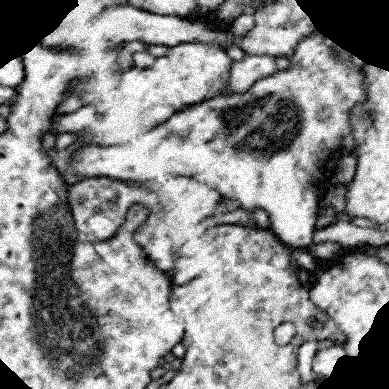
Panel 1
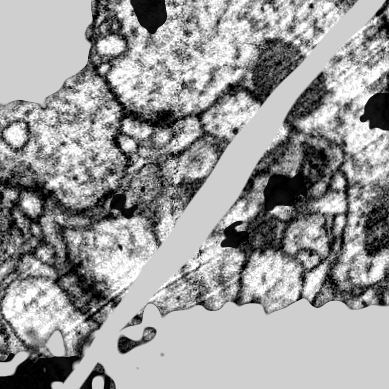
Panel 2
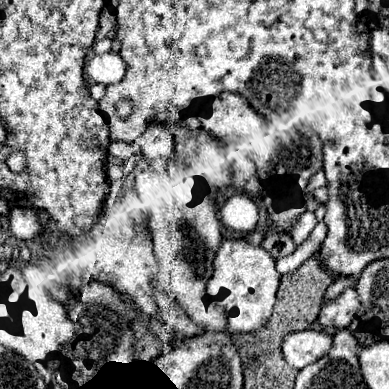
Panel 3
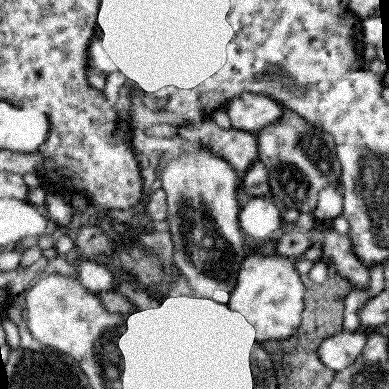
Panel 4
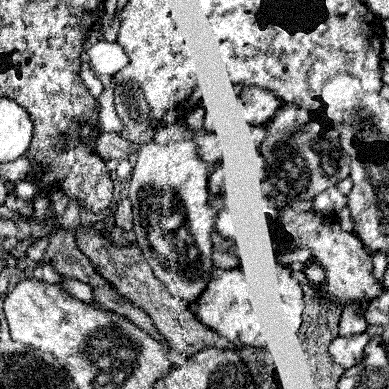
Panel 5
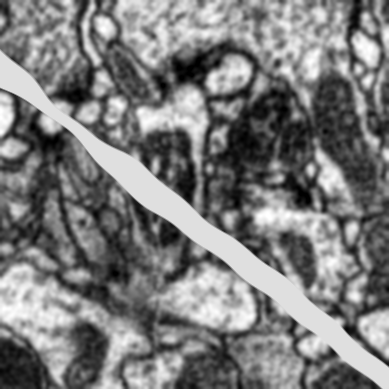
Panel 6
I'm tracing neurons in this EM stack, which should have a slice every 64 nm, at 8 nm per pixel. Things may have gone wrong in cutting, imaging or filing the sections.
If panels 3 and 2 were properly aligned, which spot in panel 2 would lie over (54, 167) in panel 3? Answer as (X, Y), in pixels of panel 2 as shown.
(55, 140)

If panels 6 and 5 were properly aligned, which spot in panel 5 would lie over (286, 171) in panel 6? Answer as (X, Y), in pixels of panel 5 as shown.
(320, 190)

